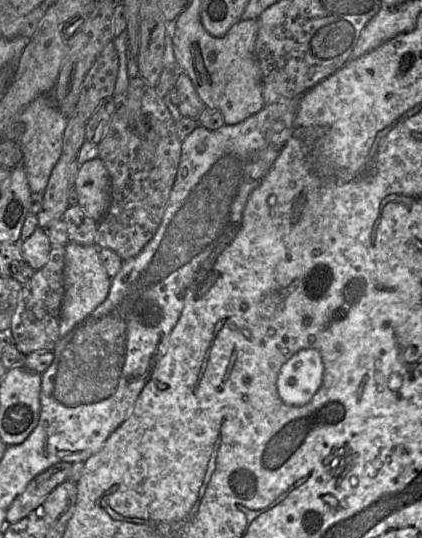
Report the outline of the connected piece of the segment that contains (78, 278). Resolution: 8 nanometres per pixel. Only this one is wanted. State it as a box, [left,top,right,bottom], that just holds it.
[60,242,112,337]

